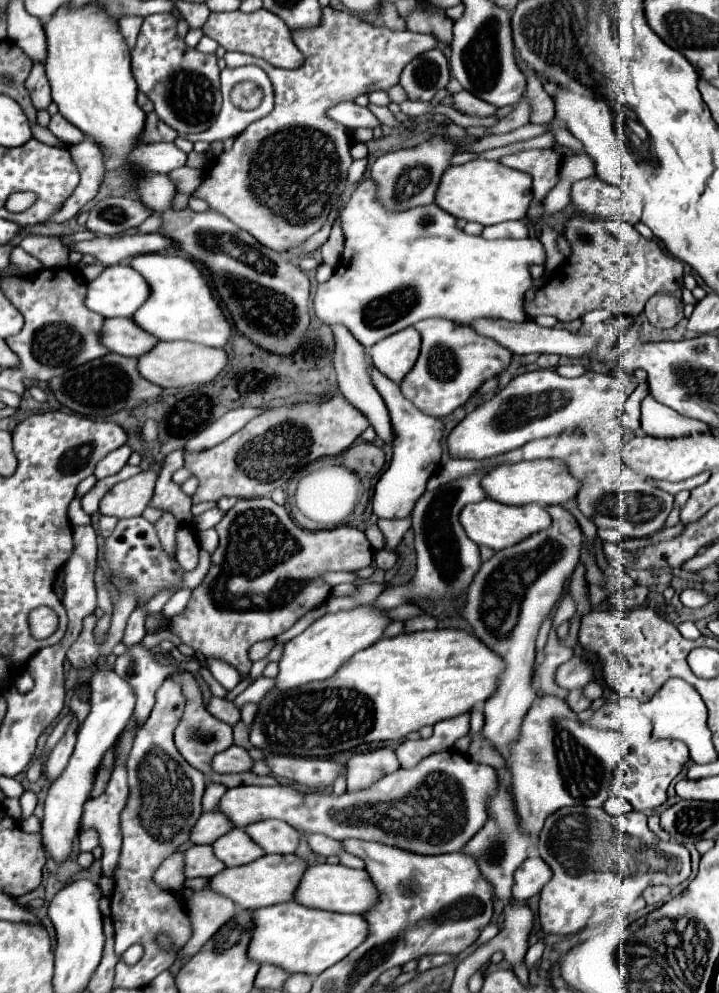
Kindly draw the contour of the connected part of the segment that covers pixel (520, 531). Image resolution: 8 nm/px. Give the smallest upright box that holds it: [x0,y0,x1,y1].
[460,497,550,551]

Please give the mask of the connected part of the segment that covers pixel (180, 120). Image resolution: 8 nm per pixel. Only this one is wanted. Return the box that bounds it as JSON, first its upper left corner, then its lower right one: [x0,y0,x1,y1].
[132,13,220,135]

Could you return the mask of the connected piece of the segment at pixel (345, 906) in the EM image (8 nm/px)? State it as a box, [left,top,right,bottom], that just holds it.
[294,863,378,913]

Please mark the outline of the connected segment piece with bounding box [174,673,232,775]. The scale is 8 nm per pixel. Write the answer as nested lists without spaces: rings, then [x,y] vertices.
[[[184,673],[182,675],[182,691],[186,693],[186,709],[184,709],[184,715],[182,715],[182,721],[180,725],[176,727],[176,733],[174,733],[174,741],[176,741],[176,747],[180,751],[180,755],[198,771],[202,771],[204,775],[210,773],[210,763],[212,763],[212,757],[216,753],[220,753],[222,749],[228,749],[232,745],[232,727],[222,723],[220,719],[216,719],[214,715],[210,715],[204,707],[204,701],[202,701],[202,693],[198,689],[198,683],[196,679],[192,677],[192,673]]]

